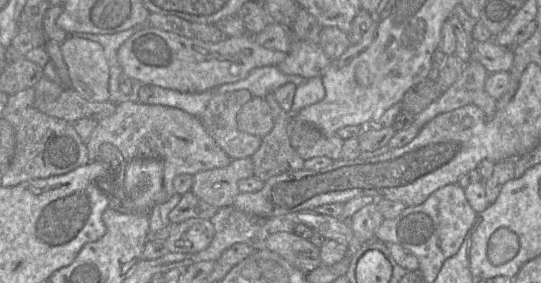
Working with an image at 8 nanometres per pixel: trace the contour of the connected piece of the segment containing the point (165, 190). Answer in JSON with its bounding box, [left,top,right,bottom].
[86,100,232,205]

